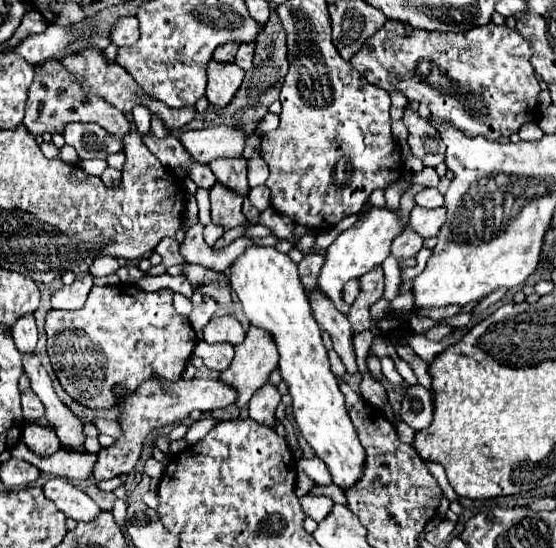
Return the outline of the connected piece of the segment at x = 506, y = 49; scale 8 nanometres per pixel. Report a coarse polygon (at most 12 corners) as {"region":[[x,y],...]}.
{"region":[[388,21],[350,63],[490,141],[534,121],[532,47]]}

